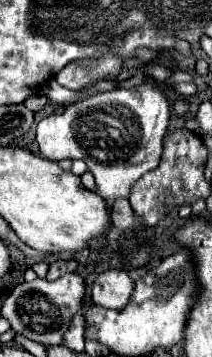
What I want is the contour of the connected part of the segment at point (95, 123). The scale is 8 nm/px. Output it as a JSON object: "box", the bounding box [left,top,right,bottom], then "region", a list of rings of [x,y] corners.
{"box":[36,79,170,205],"region":[[[148,79],[146,85],[134,89],[118,87],[82,97],[70,103],[62,115],[44,117],[36,127],[36,141],[40,141],[44,159],[82,159],[96,179],[96,193],[112,205],[114,199],[130,195],[136,179],[158,167],[168,119],[170,103],[154,81]]]}

